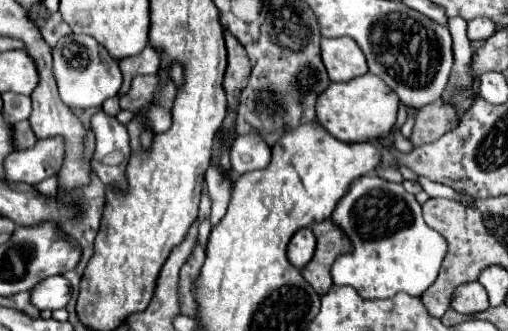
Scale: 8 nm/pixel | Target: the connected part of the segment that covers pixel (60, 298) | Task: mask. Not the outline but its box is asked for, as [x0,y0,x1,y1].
[31,276,71,310]

